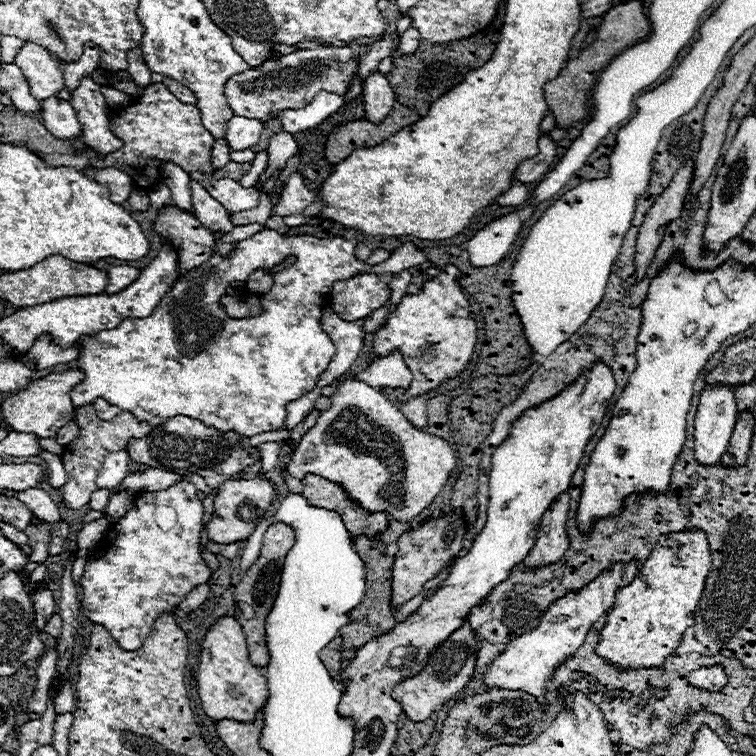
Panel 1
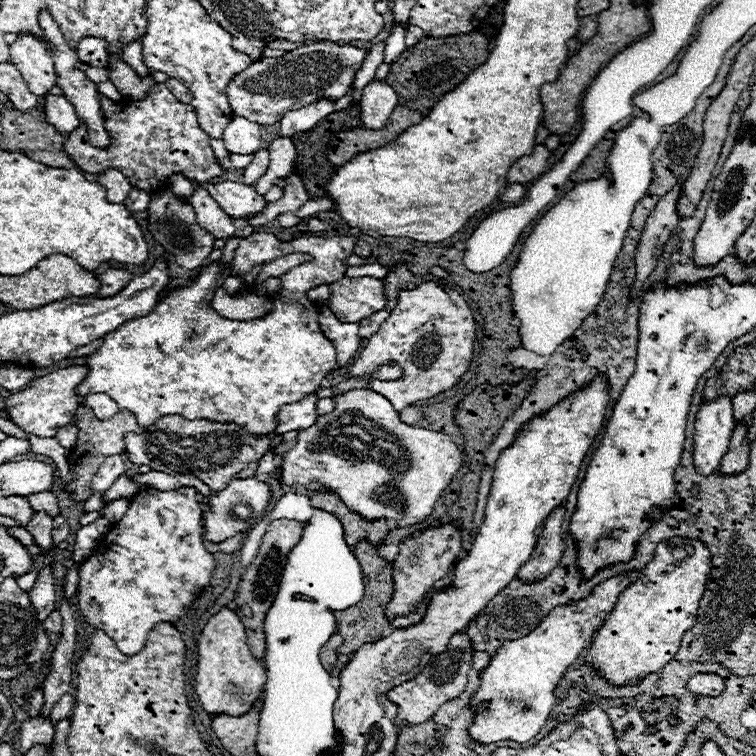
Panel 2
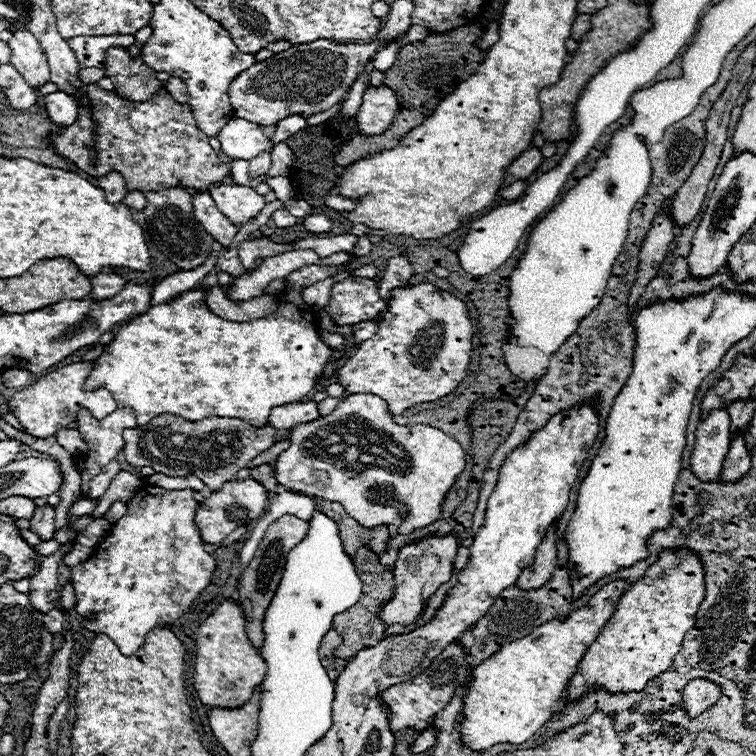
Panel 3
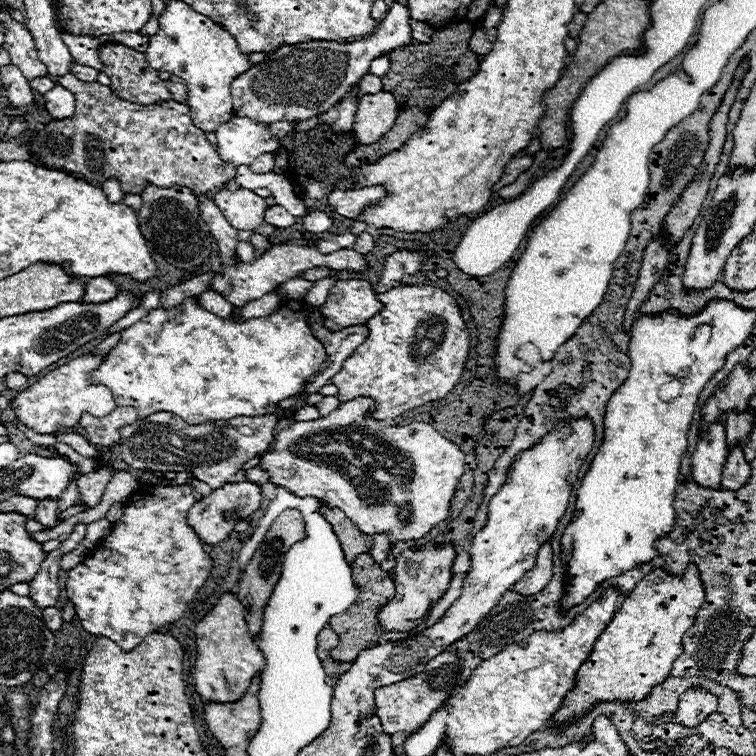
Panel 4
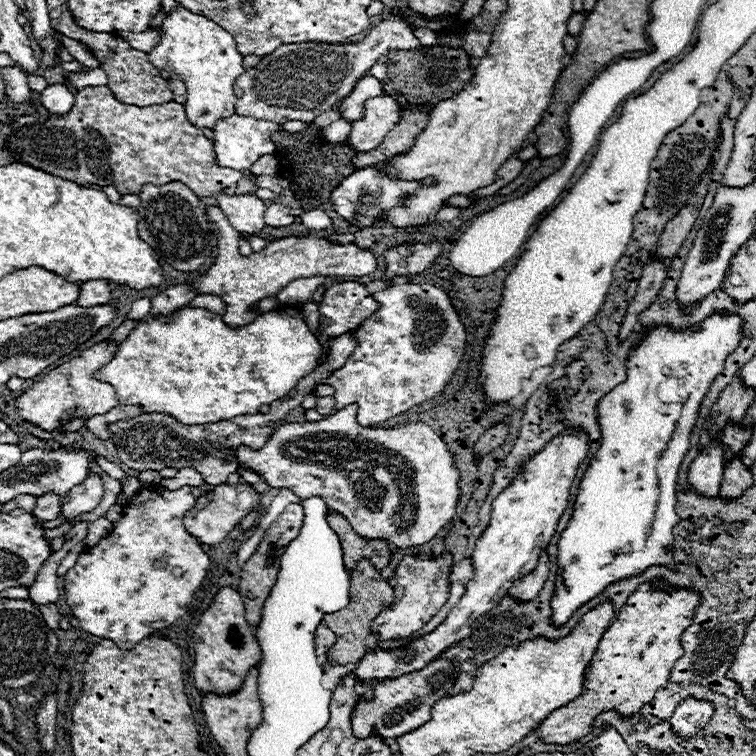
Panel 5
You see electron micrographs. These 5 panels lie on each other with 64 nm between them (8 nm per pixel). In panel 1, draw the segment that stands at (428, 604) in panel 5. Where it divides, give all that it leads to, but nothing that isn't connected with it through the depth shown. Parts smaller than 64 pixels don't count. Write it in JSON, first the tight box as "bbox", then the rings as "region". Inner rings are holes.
{"bbox":[392,514,466,608],"region":[[[448,514],[436,520],[428,520],[416,530],[406,532],[398,540],[398,554],[394,556],[392,566],[392,608],[404,606],[408,600],[418,596],[428,580],[432,580],[436,574],[440,574],[444,568],[448,568],[456,554],[462,550],[462,538],[466,532],[464,518],[458,514]]]}

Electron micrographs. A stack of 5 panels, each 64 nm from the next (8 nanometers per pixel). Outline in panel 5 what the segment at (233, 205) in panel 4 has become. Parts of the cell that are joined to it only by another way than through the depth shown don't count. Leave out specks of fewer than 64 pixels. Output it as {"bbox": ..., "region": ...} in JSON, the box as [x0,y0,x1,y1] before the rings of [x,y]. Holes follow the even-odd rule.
{"bbox":[218,194,264,234],"region":[[[218,194],[218,208],[226,214],[228,222],[240,234],[256,234],[264,224],[264,202],[256,196],[226,196]]]}

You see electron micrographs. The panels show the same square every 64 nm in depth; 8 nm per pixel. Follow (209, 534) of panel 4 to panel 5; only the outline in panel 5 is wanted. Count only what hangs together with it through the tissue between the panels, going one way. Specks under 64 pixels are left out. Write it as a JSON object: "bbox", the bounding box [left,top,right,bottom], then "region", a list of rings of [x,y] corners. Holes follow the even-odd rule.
{"bbox":[182,484,260,546],"region":[[[220,484],[196,500],[196,506],[184,516],[182,524],[186,526],[186,532],[194,534],[198,542],[214,546],[222,542],[228,536],[228,532],[258,506],[258,500],[260,496],[250,484]]]}

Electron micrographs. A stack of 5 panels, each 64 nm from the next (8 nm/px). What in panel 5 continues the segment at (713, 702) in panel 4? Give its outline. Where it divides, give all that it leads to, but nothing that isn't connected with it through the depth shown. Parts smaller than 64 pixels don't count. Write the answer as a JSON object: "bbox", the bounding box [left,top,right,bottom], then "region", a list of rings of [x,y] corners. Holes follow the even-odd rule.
{"bbox":[670,698,714,740],"region":[[[686,698],[678,710],[674,712],[674,716],[670,718],[670,728],[676,736],[688,740],[692,736],[696,736],[698,730],[702,730],[710,718],[714,714],[714,706],[706,700],[694,700],[694,698]]]}

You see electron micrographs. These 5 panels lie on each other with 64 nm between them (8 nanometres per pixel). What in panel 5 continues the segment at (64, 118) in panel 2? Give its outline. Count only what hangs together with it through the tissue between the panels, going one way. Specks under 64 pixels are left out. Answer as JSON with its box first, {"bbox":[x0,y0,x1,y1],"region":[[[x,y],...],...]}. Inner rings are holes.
{"bbox":[42,84,74,114],"region":[[[50,84],[42,92],[42,104],[52,114],[66,114],[74,104],[74,94],[64,84]]]}

